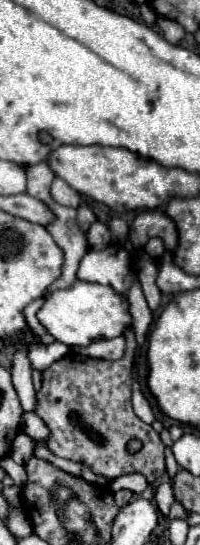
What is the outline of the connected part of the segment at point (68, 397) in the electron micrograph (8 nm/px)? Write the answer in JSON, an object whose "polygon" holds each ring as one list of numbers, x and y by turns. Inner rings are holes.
{"polygon":[[128,328,126,336,126,352,120,360,96,360,80,354,68,354,70,358,62,358,54,362,50,368,42,372,42,388,36,392,36,414,46,422,50,428,50,436,46,438,46,446,52,454,86,464,94,474,104,478,118,478,122,474,142,474,148,484,152,484,160,476,160,436,154,432,152,426,144,424,132,412,132,362,136,350,134,330],[140,440,142,448,138,452,128,450,128,442]]}

